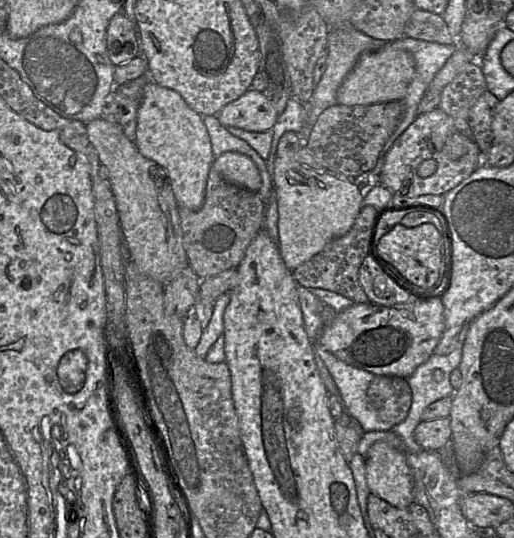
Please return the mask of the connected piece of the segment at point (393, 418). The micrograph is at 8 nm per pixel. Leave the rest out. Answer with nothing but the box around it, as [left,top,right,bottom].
[367,376,412,426]

